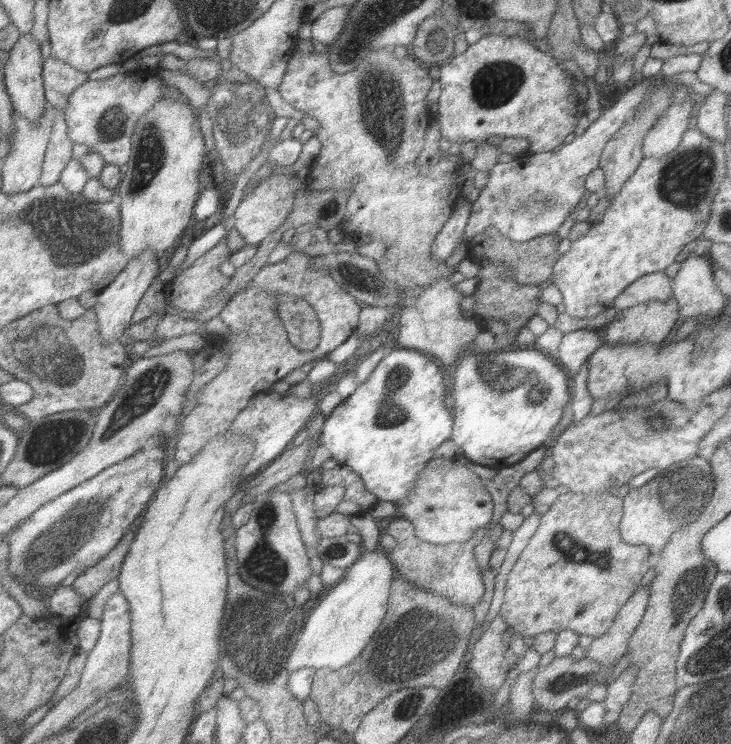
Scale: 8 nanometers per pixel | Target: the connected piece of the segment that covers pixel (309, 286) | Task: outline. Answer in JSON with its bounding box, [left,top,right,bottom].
[175,254,365,466]

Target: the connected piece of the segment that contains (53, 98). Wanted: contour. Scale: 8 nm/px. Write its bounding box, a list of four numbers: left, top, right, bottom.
[45,56,91,112]

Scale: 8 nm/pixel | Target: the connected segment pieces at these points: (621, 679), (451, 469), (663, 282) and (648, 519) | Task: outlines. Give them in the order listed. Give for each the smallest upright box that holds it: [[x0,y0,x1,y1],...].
[[603,668,635,726],[397,458,495,546],[613,272,673,310],[619,458,715,558]]

